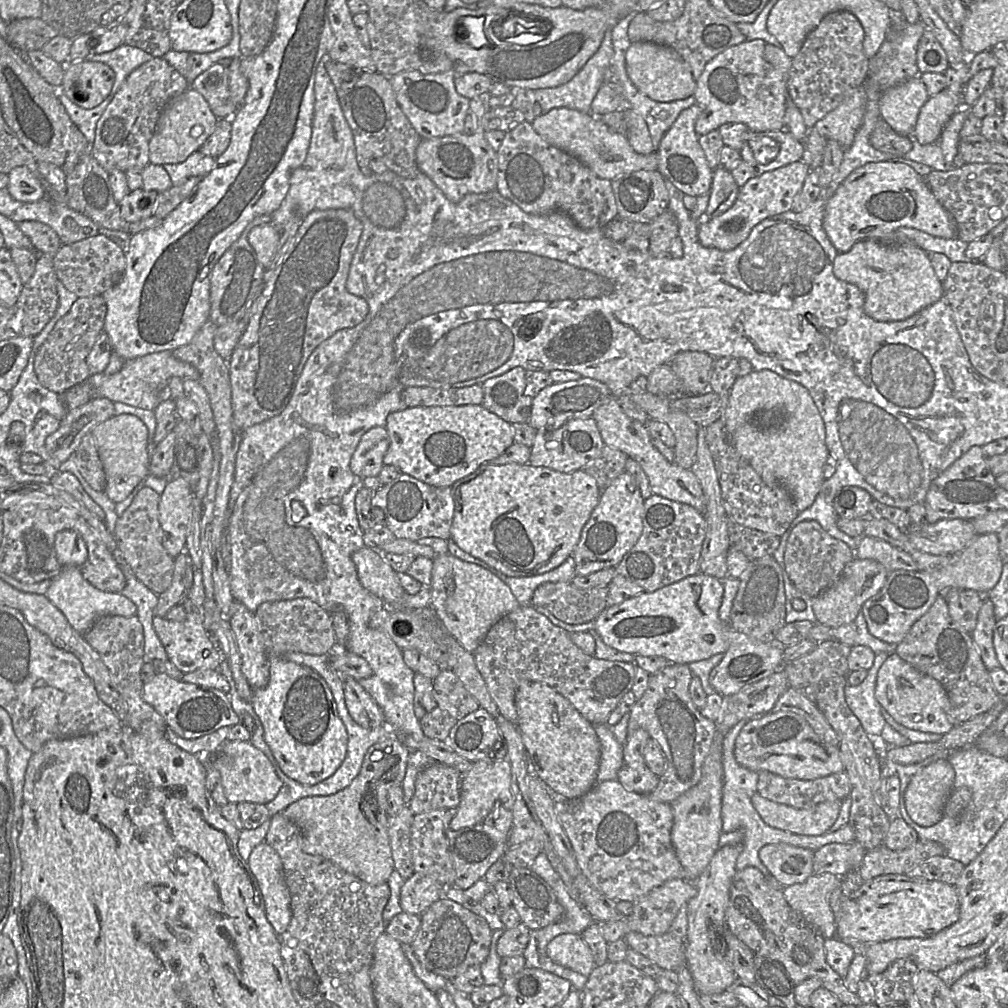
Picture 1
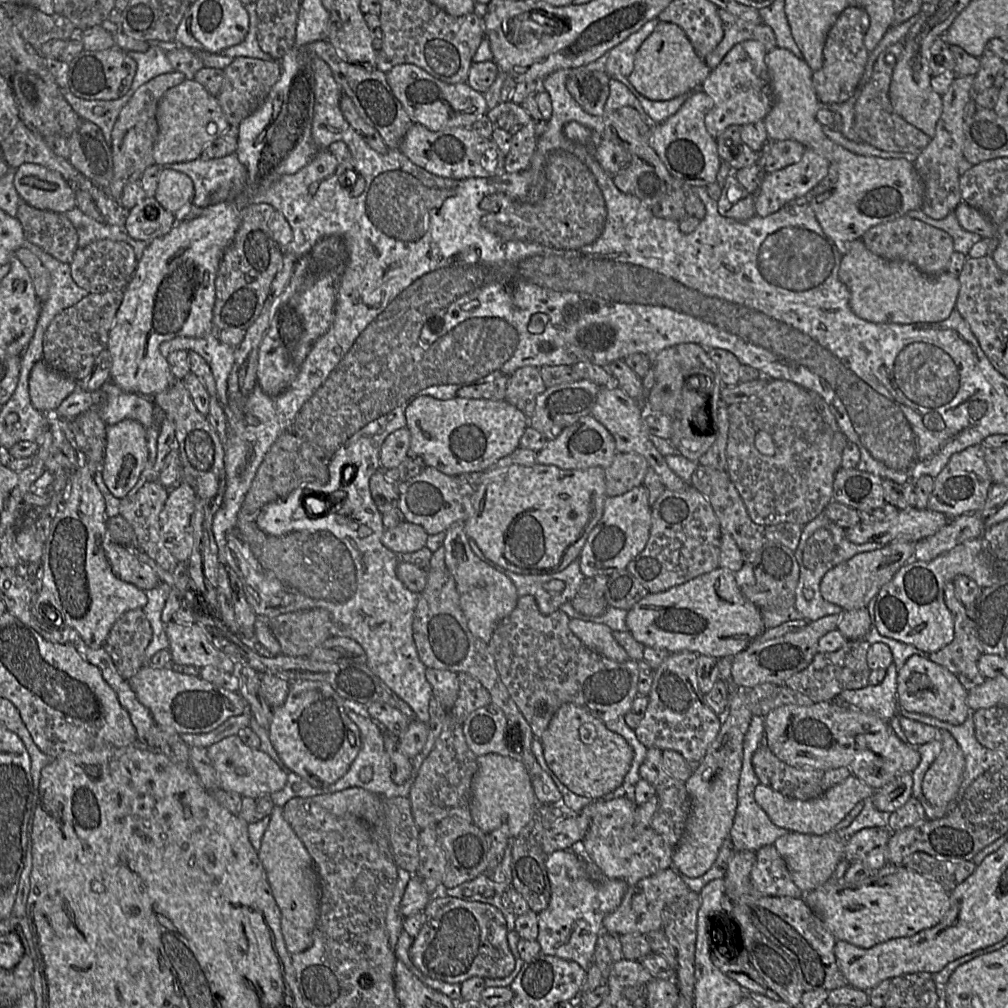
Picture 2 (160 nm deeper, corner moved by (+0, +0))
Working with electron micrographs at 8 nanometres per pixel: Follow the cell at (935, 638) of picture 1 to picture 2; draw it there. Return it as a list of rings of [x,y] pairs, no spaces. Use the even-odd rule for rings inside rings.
[[[953,581],[945,585],[944,599],[953,615],[954,639],[939,651],[929,654],[927,658],[953,673],[969,692],[985,681],[978,668],[983,652],[973,635],[973,626],[966,614],[966,607],[955,594]]]

